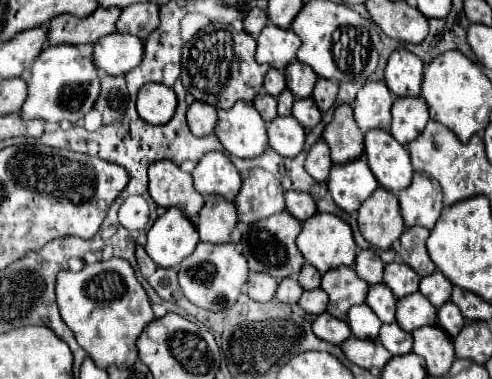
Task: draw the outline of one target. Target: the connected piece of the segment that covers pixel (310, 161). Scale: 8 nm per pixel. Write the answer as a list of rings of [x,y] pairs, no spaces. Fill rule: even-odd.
[[[322,139],[316,141],[316,143],[310,147],[304,165],[306,165],[306,171],[308,171],[316,181],[326,181],[326,179],[328,179],[332,161],[330,161],[330,149],[328,149],[328,145],[326,145]]]

